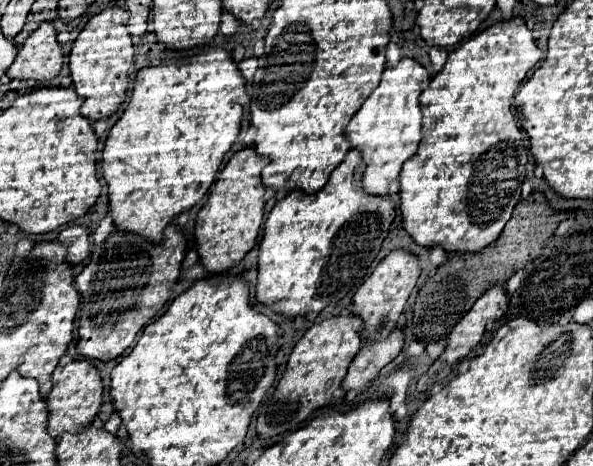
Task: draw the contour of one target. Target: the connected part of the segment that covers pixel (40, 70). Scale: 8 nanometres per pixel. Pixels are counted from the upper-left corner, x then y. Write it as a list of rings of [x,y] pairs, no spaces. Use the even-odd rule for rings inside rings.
[[[43,21],[37,31],[21,45],[13,65],[7,69],[11,79],[49,81],[63,67],[63,49],[57,41],[57,31],[51,21]]]

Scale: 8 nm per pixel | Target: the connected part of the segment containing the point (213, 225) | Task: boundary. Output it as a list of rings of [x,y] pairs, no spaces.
[[[245,147],[237,151],[223,171],[219,171],[217,181],[209,189],[207,203],[201,207],[195,223],[195,239],[201,263],[211,273],[221,273],[235,263],[239,263],[249,249],[253,249],[263,223],[265,207],[265,187],[261,183],[261,169],[267,165],[267,157],[257,155],[255,147]]]

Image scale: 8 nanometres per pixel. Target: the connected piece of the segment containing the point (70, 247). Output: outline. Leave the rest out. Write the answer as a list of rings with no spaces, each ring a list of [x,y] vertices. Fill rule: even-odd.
[[[71,225],[65,227],[59,237],[61,243],[67,245],[67,261],[69,263],[81,263],[91,253],[91,239],[89,239],[89,227],[85,225]]]

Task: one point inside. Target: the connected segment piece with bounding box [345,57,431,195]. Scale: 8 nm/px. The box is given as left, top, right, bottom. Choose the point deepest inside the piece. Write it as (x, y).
(387, 129)

